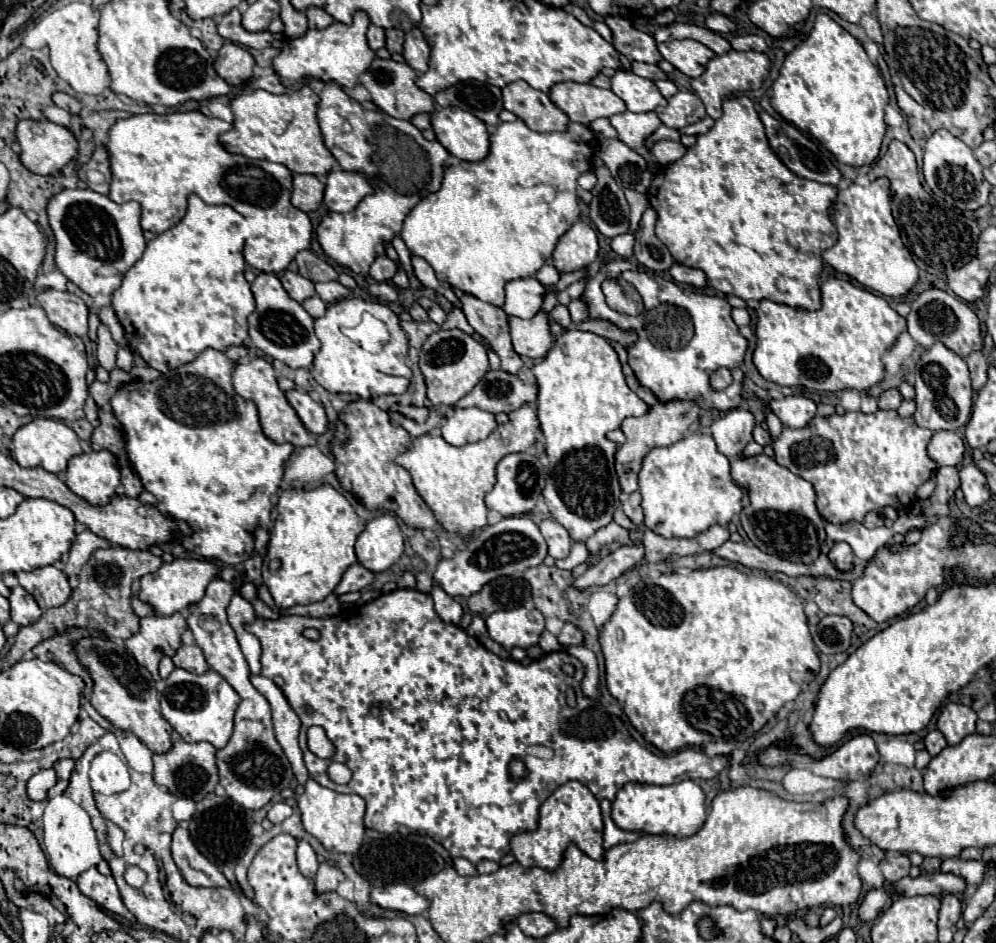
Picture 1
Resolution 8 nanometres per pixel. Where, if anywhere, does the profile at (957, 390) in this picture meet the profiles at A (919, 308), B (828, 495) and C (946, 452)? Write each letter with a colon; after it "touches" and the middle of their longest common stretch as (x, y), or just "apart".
A: touches (947, 349)
B: touches (920, 425)
C: touches (946, 430)

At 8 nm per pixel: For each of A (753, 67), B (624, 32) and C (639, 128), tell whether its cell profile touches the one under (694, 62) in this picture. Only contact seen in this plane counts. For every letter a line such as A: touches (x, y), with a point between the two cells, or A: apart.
A: touches (703, 70)
B: touches (658, 51)
C: apart

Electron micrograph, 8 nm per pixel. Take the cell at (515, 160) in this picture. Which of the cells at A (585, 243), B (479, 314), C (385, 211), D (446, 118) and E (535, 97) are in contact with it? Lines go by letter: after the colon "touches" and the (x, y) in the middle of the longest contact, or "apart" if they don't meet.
A: touches (562, 235)
B: touches (483, 301)
C: touches (421, 198)
D: touches (485, 156)
E: touches (540, 131)

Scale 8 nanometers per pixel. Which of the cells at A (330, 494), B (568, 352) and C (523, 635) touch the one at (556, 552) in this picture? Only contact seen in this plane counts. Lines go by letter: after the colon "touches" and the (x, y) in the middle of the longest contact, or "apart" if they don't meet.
A: apart
B: touches (563, 527)
C: apart

